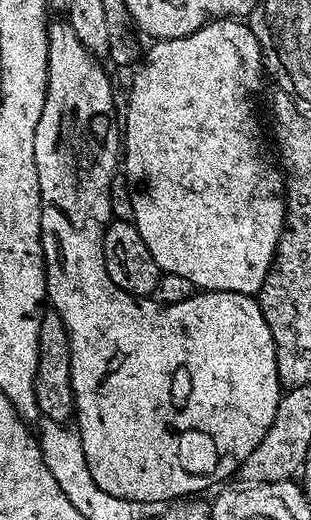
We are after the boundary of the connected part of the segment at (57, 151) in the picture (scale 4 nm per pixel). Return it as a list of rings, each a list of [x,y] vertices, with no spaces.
[[[67,21],[48,24],[48,84],[46,101],[42,105],[42,117],[38,117],[38,129],[34,129],[34,161],[38,169],[38,189],[40,190],[40,244],[44,254],[47,302],[51,310],[66,321],[66,333],[70,337],[70,381],[74,389],[76,414],[74,427],[82,441],[82,453],[86,453],[86,470],[92,478],[92,486],[99,491],[110,493],[110,497],[122,497],[127,503],[167,504],[169,501],[204,493],[207,487],[220,483],[223,479],[235,476],[241,465],[258,449],[258,443],[270,429],[276,416],[276,410],[282,398],[280,381],[280,362],[276,360],[276,342],[262,317],[259,302],[253,296],[229,291],[200,291],[186,301],[161,303],[152,297],[137,297],[118,289],[106,273],[104,260],[104,234],[110,222],[110,204],[108,193],[110,180],[118,174],[118,164],[122,159],[122,123],[114,109],[114,97],[110,89],[110,75],[100,68],[101,60],[92,55],[78,39],[78,33],[70,29]]]

